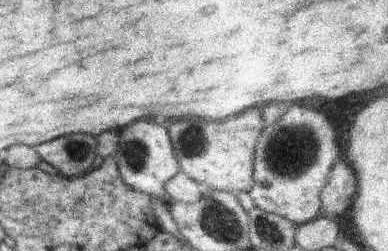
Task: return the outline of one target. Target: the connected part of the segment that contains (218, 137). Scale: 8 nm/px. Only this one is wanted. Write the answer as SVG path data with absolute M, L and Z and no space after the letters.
M258 108L244 110L224 122L206 122L200 118L176 120L168 126L172 148L180 171L193 181L204 183L210 188L237 194L248 191L252 184L252 158L256 138L264 128L264 120Z

